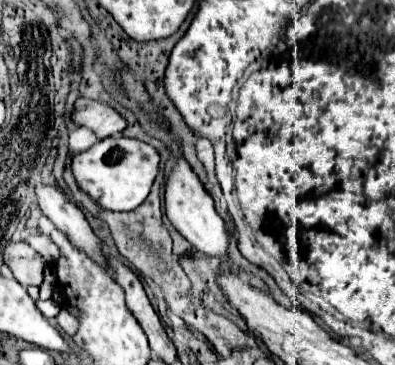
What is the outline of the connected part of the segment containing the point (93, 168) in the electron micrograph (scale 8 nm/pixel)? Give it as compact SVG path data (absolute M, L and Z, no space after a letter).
M107 138L81 152L71 162L77 186L103 210L135 210L147 198L151 184L159 172L159 154L153 146L133 138Z

